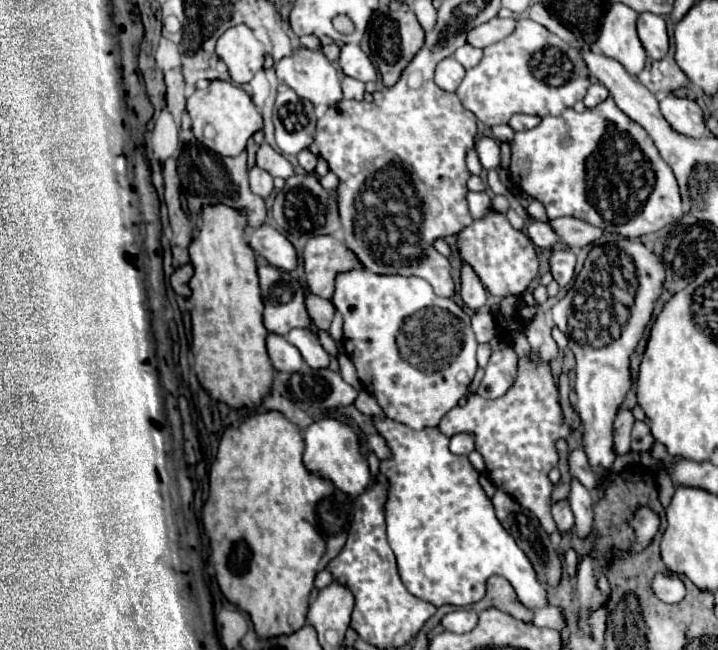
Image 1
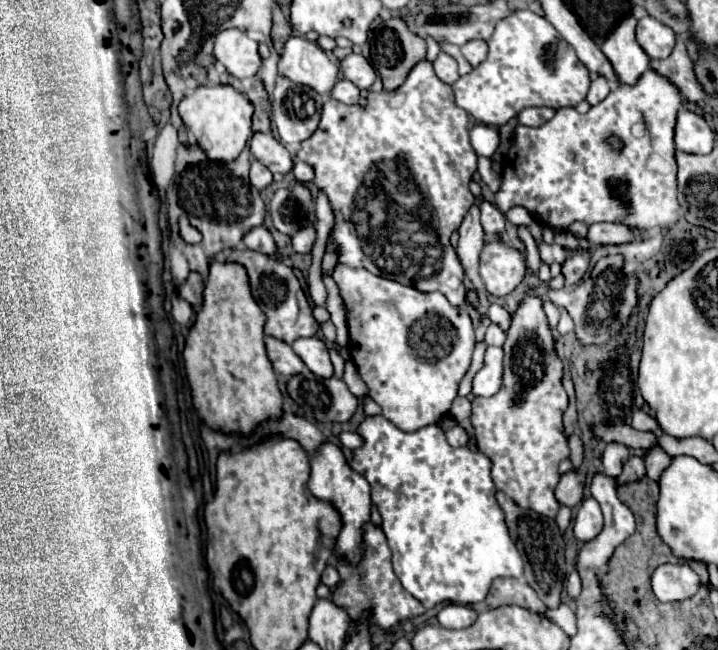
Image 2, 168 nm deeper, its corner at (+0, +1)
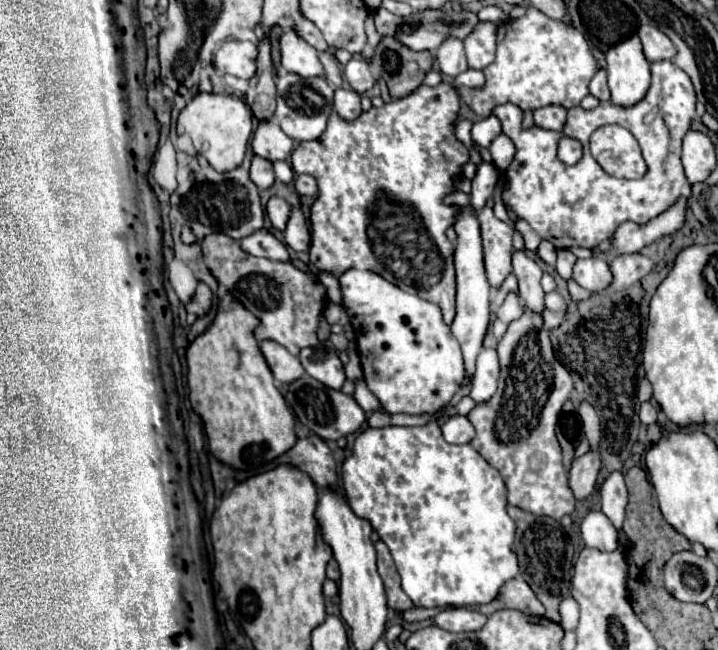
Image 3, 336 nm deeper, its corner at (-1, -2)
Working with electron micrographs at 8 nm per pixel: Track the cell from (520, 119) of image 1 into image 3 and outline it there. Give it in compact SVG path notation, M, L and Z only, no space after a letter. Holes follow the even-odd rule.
M549 105L549 107L541 107L533 111L533 119L535 125L541 129L563 129L565 125L565 117L567 117L567 109L559 107L559 105Z

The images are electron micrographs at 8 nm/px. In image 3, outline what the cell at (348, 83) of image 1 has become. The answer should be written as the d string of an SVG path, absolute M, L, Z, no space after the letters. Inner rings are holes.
M335 89L333 109L335 109L335 113L339 113L347 121L357 119L361 115L361 97L359 97L359 93L355 93L351 89Z

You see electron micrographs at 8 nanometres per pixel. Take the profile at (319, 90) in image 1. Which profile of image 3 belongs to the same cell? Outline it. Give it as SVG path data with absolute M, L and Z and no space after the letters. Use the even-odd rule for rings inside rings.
M291 29L281 35L281 63L289 73L295 73L303 79L325 75L317 49Z

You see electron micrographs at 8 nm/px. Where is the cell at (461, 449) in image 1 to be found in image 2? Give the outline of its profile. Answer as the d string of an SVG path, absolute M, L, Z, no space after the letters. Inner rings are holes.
M452 426L446 430L446 438L450 446L466 446L468 444L468 434L462 426Z

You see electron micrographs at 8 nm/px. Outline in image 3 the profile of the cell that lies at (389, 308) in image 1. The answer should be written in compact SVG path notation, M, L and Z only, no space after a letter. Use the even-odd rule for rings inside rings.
M347 269L339 277L341 293L343 293L343 309L347 311L355 339L357 351L363 367L363 379L373 395L381 401L387 413L407 413L407 415L421 415L433 413L445 407L453 395L459 391L465 379L463 355L459 349L459 341L451 335L449 325L443 323L439 305L409 295L395 287L393 283L385 281L373 271L365 269Z

